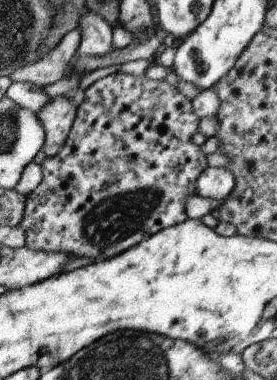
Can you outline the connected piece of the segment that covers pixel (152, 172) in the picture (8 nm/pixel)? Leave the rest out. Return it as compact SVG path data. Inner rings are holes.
M116 72L92 83L84 90L84 101L75 109L75 119L70 127L68 138L52 158L42 159L40 165L42 180L25 197L22 220L19 222L25 234L25 247L32 250L45 250L46 252L65 252L69 257L92 257L94 261L106 260L127 251L162 229L183 223L187 219L184 212L186 201L196 194L194 188L196 179L208 167L206 155L202 153L202 149L191 142L194 133L197 133L198 123L199 118L194 116L191 101L178 93L176 85L169 85L164 79L150 80L145 76L133 77ZM110 177L116 183L110 185L108 183Z

